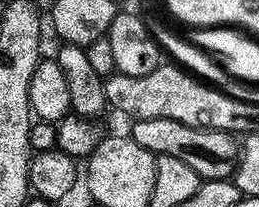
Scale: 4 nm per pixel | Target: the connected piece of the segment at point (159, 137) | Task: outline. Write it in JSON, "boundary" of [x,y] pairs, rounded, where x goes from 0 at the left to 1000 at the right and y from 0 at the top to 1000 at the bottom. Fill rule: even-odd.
{"boundary":[[[660,565],[517,575],[506,609],[506,662],[521,700],[552,700],[552,720],[568,720],[595,758],[691,758],[691,778],[722,778],[722,797],[737,797],[737,816],[768,836],[780,874],[903,860],[907,792],[923,763],[923,691],[903,657],[869,633],[707,604],[707,585],[660,585]]]}

